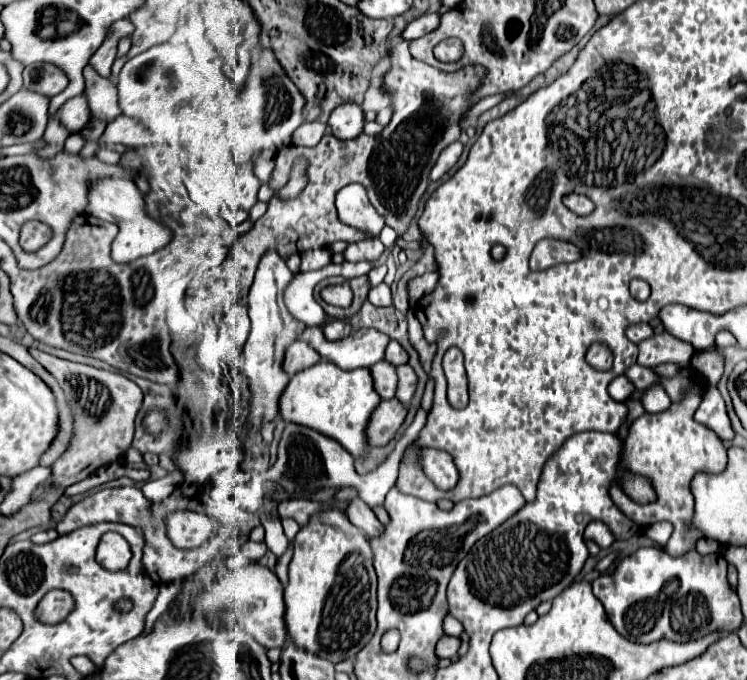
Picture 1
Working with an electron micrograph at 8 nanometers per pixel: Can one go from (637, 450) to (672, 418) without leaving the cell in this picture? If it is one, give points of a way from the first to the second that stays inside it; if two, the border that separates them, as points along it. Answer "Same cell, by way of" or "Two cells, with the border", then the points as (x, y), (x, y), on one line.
Same cell, by way of (635, 454), (649, 454)

